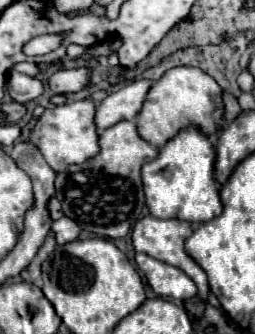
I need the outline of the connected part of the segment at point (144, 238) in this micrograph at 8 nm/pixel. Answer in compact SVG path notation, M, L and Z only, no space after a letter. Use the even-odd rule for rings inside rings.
M146 216L146 218L142 218L142 220L136 222L136 226L132 230L132 244L134 244L136 250L142 250L144 254L148 254L148 256L152 256L152 258L156 258L160 262L166 262L170 266L176 266L176 268L184 270L194 280L194 284L198 286L198 294L194 298L190 298L190 300L184 300L182 304L184 304L184 308L186 308L188 314L202 318L202 314L204 314L204 310L208 306L208 294L210 294L210 290L208 290L206 272L184 252L184 242L186 242L186 238L190 234L192 234L190 222L176 220L176 218L172 218L172 220L158 220L154 216Z

